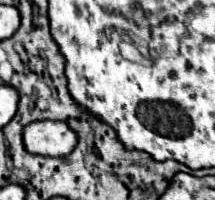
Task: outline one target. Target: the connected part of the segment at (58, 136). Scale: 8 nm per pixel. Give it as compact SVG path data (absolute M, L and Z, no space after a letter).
M32 122L24 128L24 146L40 156L66 156L76 148L76 132L68 122Z

